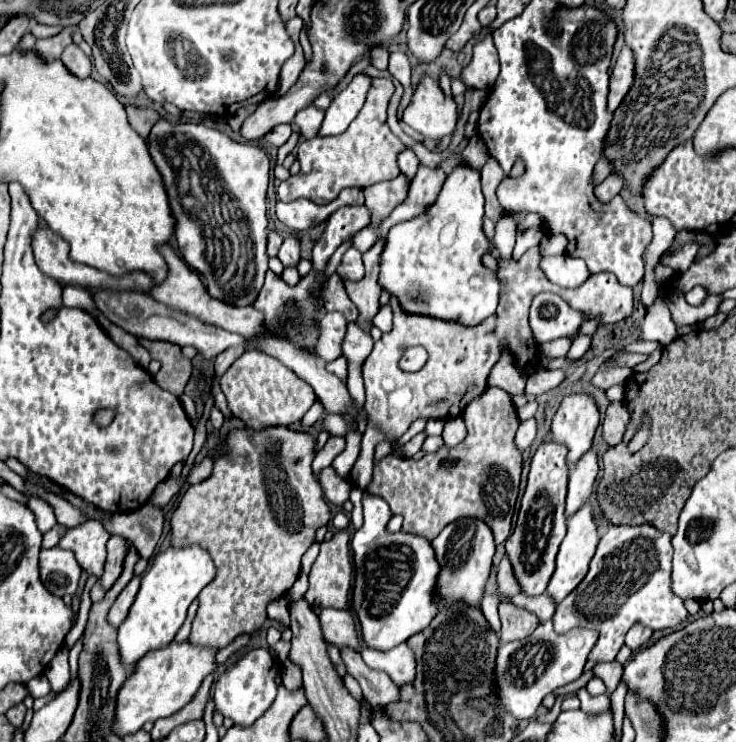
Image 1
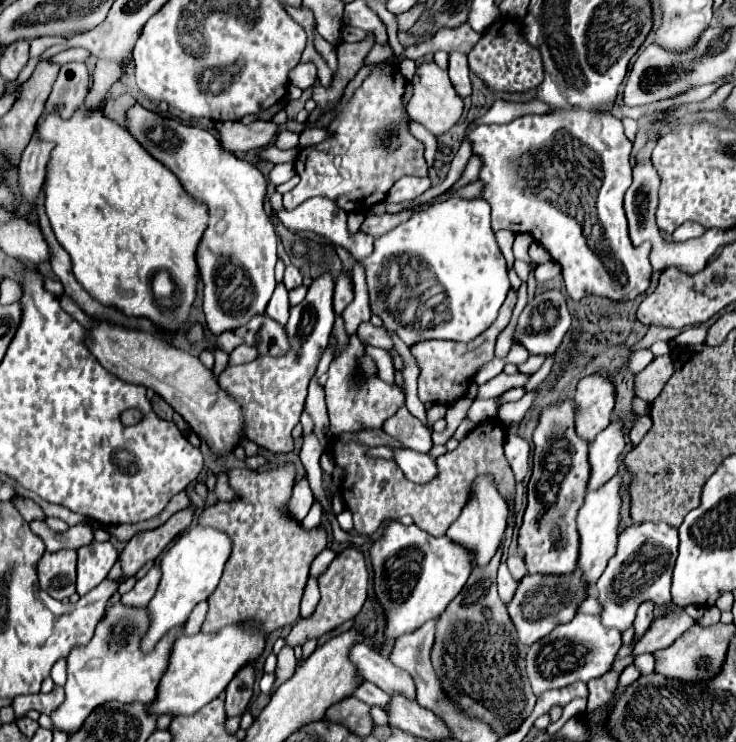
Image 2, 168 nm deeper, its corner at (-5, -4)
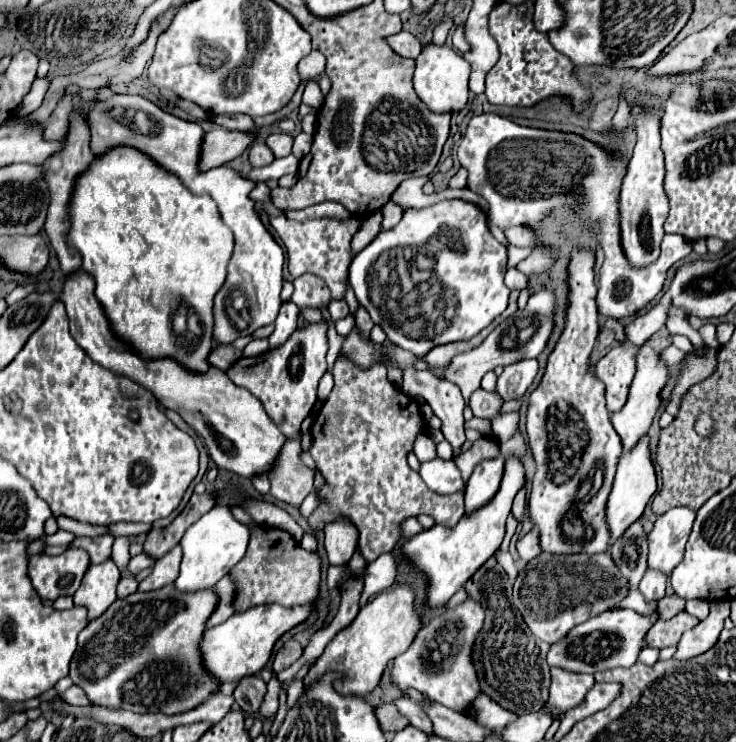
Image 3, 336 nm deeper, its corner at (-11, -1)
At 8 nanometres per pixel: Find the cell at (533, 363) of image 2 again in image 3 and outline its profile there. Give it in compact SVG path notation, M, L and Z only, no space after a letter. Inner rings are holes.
M524 360L520 364L506 366L504 372L496 380L494 392L500 394L500 398L504 402L520 400L524 396L524 392L528 390L528 386L532 384L532 380L536 378L536 372L538 372L536 360Z

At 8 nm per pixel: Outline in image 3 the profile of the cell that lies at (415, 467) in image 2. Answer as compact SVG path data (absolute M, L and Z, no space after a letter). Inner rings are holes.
M436 458L436 460L424 462L420 466L420 476L422 476L424 484L436 494L448 496L448 494L464 490L464 480L452 460L446 462L446 460Z

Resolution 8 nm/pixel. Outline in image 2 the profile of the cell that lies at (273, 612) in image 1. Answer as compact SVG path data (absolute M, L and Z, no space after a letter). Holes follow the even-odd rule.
M286 647L278 653L278 667L276 667L276 685L274 689L284 683L286 679L290 679L296 671L296 657L294 657L294 649Z

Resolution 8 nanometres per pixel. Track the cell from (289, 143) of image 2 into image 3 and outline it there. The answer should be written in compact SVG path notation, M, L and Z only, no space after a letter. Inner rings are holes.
M282 132L280 134L270 134L266 138L266 146L272 150L272 154L276 158L284 158L292 150L292 136L290 134L282 134Z

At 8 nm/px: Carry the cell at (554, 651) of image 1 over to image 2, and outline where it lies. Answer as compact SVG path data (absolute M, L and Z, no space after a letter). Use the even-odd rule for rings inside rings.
M576 615L572 621L558 625L552 633L536 641L526 655L526 677L534 689L534 695L540 697L552 687L566 687L576 681L588 683L610 671L614 657L622 645L622 635L618 629L602 627L596 615Z

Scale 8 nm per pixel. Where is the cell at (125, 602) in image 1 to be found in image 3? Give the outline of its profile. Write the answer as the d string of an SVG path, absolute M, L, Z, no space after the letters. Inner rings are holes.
M180 546L172 548L168 554L158 558L154 568L152 568L152 574L140 582L138 590L150 592L150 590L158 590L166 584L172 584L178 578L178 572L180 572L180 558L182 558Z

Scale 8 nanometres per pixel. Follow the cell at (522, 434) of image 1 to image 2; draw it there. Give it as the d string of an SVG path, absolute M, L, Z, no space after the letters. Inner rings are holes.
M508 435L506 437L506 459L510 463L510 467L514 469L516 481L522 481L526 471L528 471L528 457L530 457L530 443L518 435Z

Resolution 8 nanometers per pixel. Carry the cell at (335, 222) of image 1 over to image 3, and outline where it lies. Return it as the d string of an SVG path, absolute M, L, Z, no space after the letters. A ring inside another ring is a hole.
M306 324L304 330L296 330L290 340L276 348L268 350L254 358L240 358L230 370L228 378L236 384L252 392L266 408L268 416L282 430L286 438L296 438L302 420L310 414L316 404L316 388L320 378L326 374L326 328L328 324Z

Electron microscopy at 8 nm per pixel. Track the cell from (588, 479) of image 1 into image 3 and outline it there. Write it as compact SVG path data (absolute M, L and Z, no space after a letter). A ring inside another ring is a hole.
M644 344L638 352L638 370L636 370L636 376L634 376L634 382L630 386L630 396L628 396L628 402L624 404L622 410L618 410L616 414L612 414L612 426L614 430L620 434L622 438L622 446L624 446L624 452L628 452L650 428L652 424L652 418L656 416L658 408L660 408L660 392L664 390L664 386L668 384L670 380L670 372L666 368L666 364L662 362L660 358L660 352L656 352L654 348L650 348L648 344Z

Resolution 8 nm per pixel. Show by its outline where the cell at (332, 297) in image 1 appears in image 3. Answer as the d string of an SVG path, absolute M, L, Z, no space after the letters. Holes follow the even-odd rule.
M384 342L384 346L388 346L390 350L392 350L392 356L402 364L402 368L404 368L404 384L402 384L402 390L406 392L406 394L410 394L410 396L422 396L426 402L428 402L428 406L434 410L434 414L442 420L442 434L444 434L444 438L450 442L450 446L452 446L452 460L456 458L456 456L460 456L460 448L462 448L462 444L466 442L466 436L464 436L464 416L462 416L462 412L464 412L464 398L462 398L462 394L460 394L460 388L456 386L456 384L452 384L452 382L448 382L448 380L442 380L442 378L436 378L432 372L416 372L414 370L414 360L416 360L416 356L414 354L408 354L406 350L402 350L402 348L398 348L396 344L392 344L392 342Z

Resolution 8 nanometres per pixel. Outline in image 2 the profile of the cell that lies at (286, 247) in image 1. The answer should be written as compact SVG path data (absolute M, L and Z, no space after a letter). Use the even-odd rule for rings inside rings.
M288 265L288 267L286 267L284 285L286 285L286 289L292 289L292 287L302 285L302 273L300 273L298 267L294 267L294 265Z

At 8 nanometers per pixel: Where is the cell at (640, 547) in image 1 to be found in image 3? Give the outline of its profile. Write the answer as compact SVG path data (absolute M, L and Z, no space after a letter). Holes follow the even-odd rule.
M686 506L672 508L656 520L654 530L648 534L648 568L660 570L668 576L676 564L682 562L694 520L696 512Z

